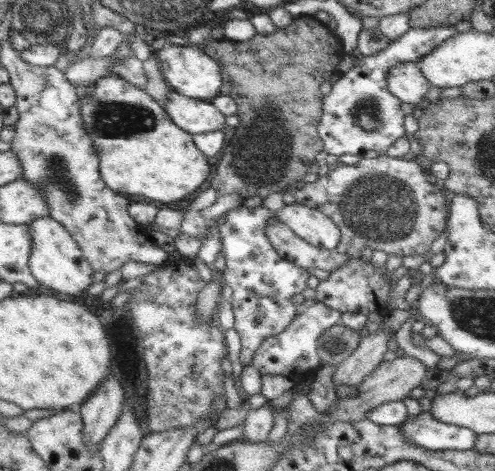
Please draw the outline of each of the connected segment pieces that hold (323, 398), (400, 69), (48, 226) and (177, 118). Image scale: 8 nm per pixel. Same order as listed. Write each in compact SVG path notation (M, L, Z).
M323 364L321 368L317 370L316 377L310 384L308 398L318 412L328 412L330 407L339 399L336 396L335 384L331 378L336 368L337 366L335 365Z
M406 62L394 66L386 76L387 90L397 99L418 105L428 94L431 84L422 75L417 62Z
M50 215L43 216L28 224L32 236L32 250L28 260L28 269L42 286L62 292L81 296L93 282L94 271L84 258L82 250L64 225L54 220Z
M170 91L165 108L173 124L190 135L223 131L226 116L210 102Z

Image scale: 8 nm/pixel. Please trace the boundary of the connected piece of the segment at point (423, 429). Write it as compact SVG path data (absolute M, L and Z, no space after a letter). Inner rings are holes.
M430 411L400 423L402 436L426 450L470 450L476 444L476 433L465 426L448 424L436 418Z

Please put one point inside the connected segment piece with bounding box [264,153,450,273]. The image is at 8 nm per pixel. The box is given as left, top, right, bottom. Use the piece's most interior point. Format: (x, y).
(387, 203)

